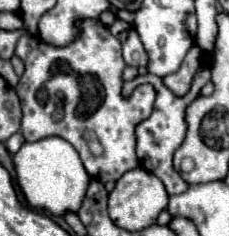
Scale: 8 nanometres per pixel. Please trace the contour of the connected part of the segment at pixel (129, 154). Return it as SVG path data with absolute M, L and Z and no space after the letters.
M82 19L78 21L78 31L82 31L70 45L64 47L54 47L44 43L40 37L34 37L26 33L24 37L18 39L16 45L16 55L24 61L24 75L22 75L22 87L20 81L16 85L16 95L20 97L22 103L22 129L20 133L24 135L26 141L38 141L46 137L62 137L72 143L72 147L78 151L86 171L102 181L118 181L126 171L132 171L138 167L138 157L136 157L136 125L142 123L144 119L150 117L154 109L154 99L156 91L152 85L142 85L136 89L128 99L122 99L120 89L122 89L122 71L126 67L122 59L122 45L120 41L110 33L106 25L102 25L96 19Z

